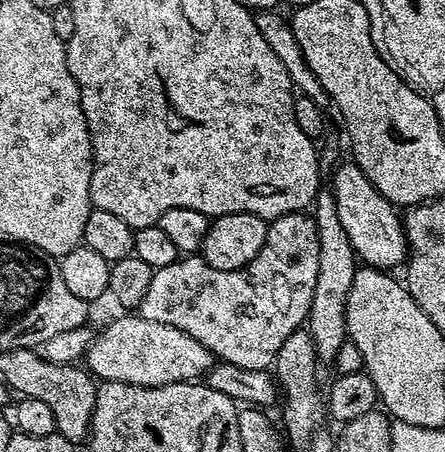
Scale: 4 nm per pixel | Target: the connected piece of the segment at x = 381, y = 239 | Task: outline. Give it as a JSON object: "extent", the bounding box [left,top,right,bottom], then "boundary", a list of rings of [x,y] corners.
{"extent":[332,162,408,270],"boundary":[[[353,162],[339,163],[333,169],[332,175],[334,175],[332,191],[336,198],[336,214],[340,214],[340,222],[344,225],[344,234],[348,234],[348,242],[352,242],[354,255],[363,265],[379,270],[394,270],[390,268],[396,267],[397,264],[398,267],[405,265],[408,259],[406,229],[399,209],[391,204],[388,198],[384,198],[380,194],[380,190],[376,190],[376,186],[372,186],[372,182],[368,182],[368,178],[359,170],[357,164]]]}

